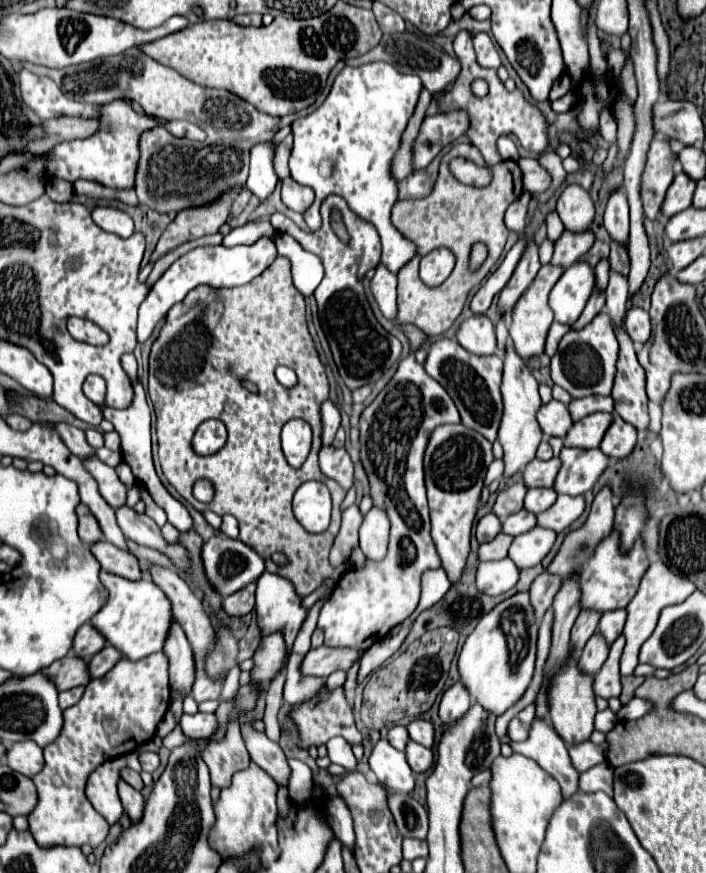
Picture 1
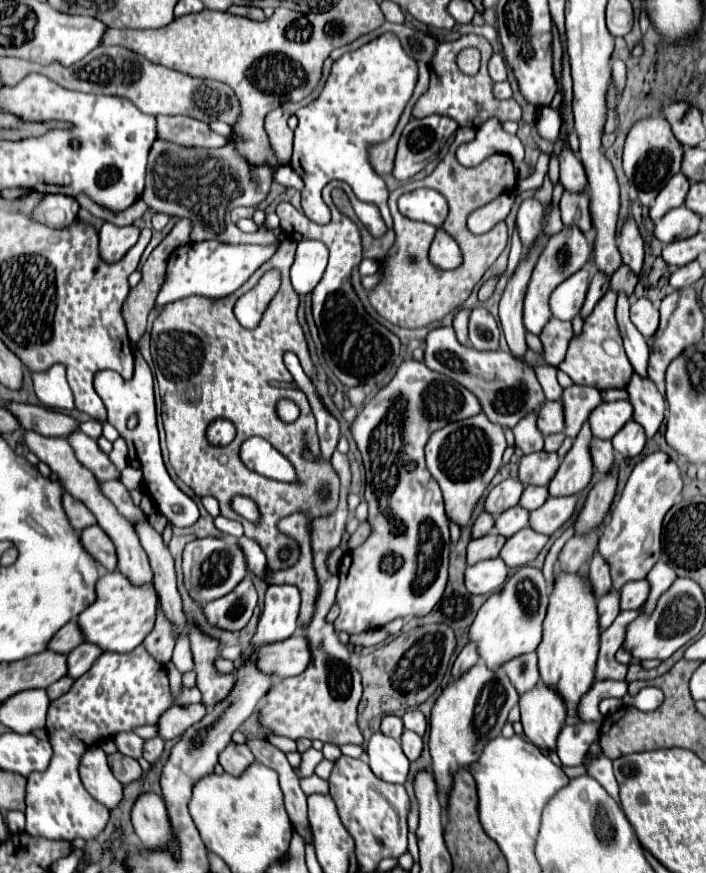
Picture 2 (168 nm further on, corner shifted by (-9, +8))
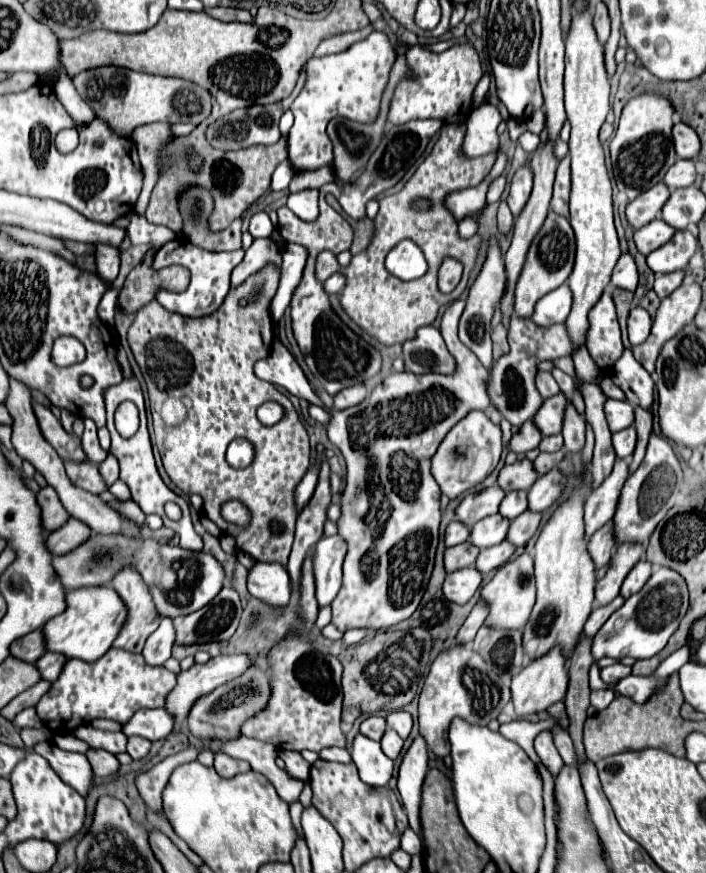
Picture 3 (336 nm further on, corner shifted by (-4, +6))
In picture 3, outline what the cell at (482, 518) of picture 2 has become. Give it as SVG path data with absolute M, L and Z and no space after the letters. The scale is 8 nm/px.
M458 520L450 522L446 528L446 546L462 544L470 538L470 528L466 524L458 524Z

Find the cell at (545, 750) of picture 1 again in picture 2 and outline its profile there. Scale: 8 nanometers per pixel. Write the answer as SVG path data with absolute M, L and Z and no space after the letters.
M539 680L535 690L519 698L519 710L527 740L543 750L555 750L555 740L565 720L565 702L559 692Z

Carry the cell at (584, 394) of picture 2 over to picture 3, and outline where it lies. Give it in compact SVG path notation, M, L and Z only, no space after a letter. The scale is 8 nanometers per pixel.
M562 392L544 400L544 404L540 406L540 410L534 416L534 422L538 424L538 428L542 430L544 436L550 434L560 434L562 432L562 420L564 420L564 412L566 412L566 404L570 404L572 400L568 396L564 396Z

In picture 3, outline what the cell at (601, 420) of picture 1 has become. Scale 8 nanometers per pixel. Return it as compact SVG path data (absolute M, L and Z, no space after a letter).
M606 400L604 412L606 412L610 432L620 432L620 430L628 428L634 422L634 408L630 408L628 402Z

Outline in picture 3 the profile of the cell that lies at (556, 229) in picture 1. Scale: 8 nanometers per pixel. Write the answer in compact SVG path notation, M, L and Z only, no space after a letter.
M536 110L530 114L530 118L526 120L528 124L528 130L534 132L534 134L542 134L544 128L546 128L546 116L544 116L544 110Z

